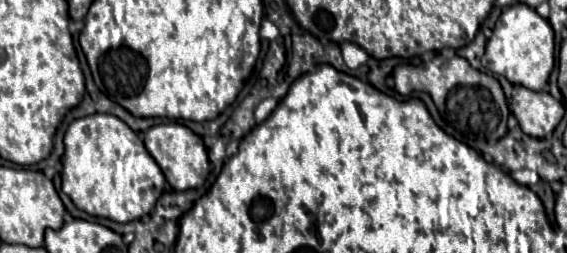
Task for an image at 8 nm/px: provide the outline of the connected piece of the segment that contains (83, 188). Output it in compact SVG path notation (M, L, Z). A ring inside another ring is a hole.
M93 114L69 124L61 178L61 190L79 210L113 222L143 218L165 190L165 176L155 160L151 160L143 140L123 120L111 114Z

